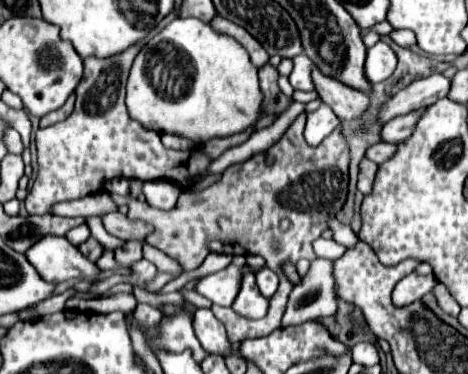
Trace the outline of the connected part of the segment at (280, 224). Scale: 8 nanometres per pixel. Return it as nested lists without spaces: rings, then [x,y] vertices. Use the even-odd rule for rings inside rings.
[[[301,113],[281,141],[265,153],[253,155],[243,163],[229,165],[223,171],[223,179],[203,191],[183,191],[177,205],[169,211],[155,209],[143,201],[129,203],[131,219],[141,219],[155,227],[155,233],[147,237],[147,243],[175,259],[183,271],[197,269],[209,253],[227,253],[261,255],[265,265],[279,275],[279,289],[271,297],[269,313],[263,319],[253,321],[239,317],[233,309],[213,307],[213,315],[225,325],[233,347],[245,339],[265,337],[281,327],[281,317],[285,313],[293,283],[287,281],[279,265],[287,259],[297,263],[301,257],[313,261],[315,253],[311,249],[311,241],[327,229],[327,219],[343,207],[347,197],[349,147],[341,135],[341,129],[337,127],[327,139],[323,139],[321,145],[309,147],[303,139],[303,127],[305,115]],[[267,159],[273,161],[267,163]]]

